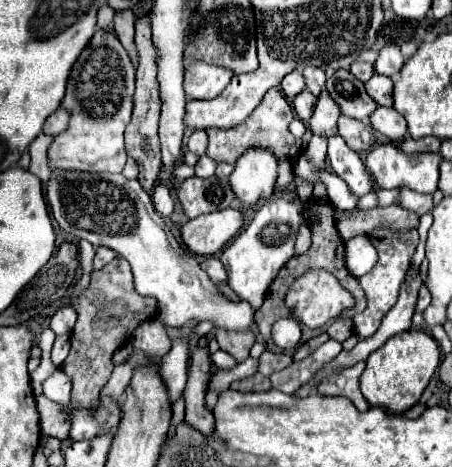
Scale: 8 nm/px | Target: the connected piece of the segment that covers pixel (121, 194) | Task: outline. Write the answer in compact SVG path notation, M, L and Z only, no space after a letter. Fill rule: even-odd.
M55 169L51 171L51 177L47 181L47 201L51 205L51 213L57 221L57 225L77 237L89 241L93 247L109 247L121 257L125 257L133 269L135 275L135 289L141 295L155 297L159 301L157 319L163 325L169 327L181 327L187 321L211 321L217 329L225 331L241 331L249 329L253 325L253 307L247 301L229 301L225 295L217 291L217 287L211 283L211 279L205 275L205 271L199 267L199 263L187 253L173 237L169 243L165 225L161 223L157 211L153 209L149 193L143 191L137 179L125 179L123 175L111 175L111 173L85 173L85 171L63 171Z

